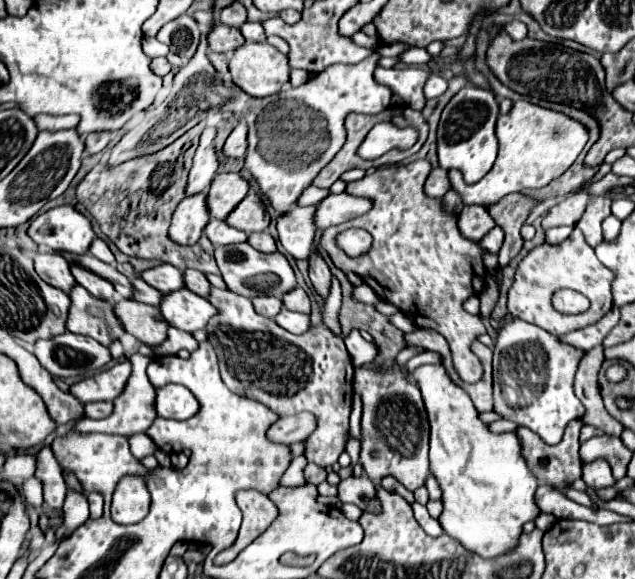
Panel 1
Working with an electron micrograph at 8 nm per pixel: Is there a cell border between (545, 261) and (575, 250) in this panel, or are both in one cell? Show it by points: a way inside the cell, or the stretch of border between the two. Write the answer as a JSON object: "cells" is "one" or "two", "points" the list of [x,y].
{"cells":"one","points":[[560,256]]}

